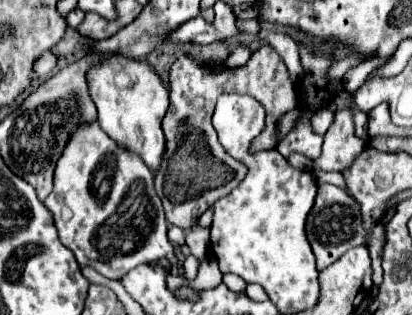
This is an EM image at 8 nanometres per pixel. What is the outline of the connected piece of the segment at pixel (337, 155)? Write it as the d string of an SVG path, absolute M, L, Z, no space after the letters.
M352 108L334 112L334 122L324 136L322 156L314 160L314 170L342 172L366 148L366 140L354 134Z

